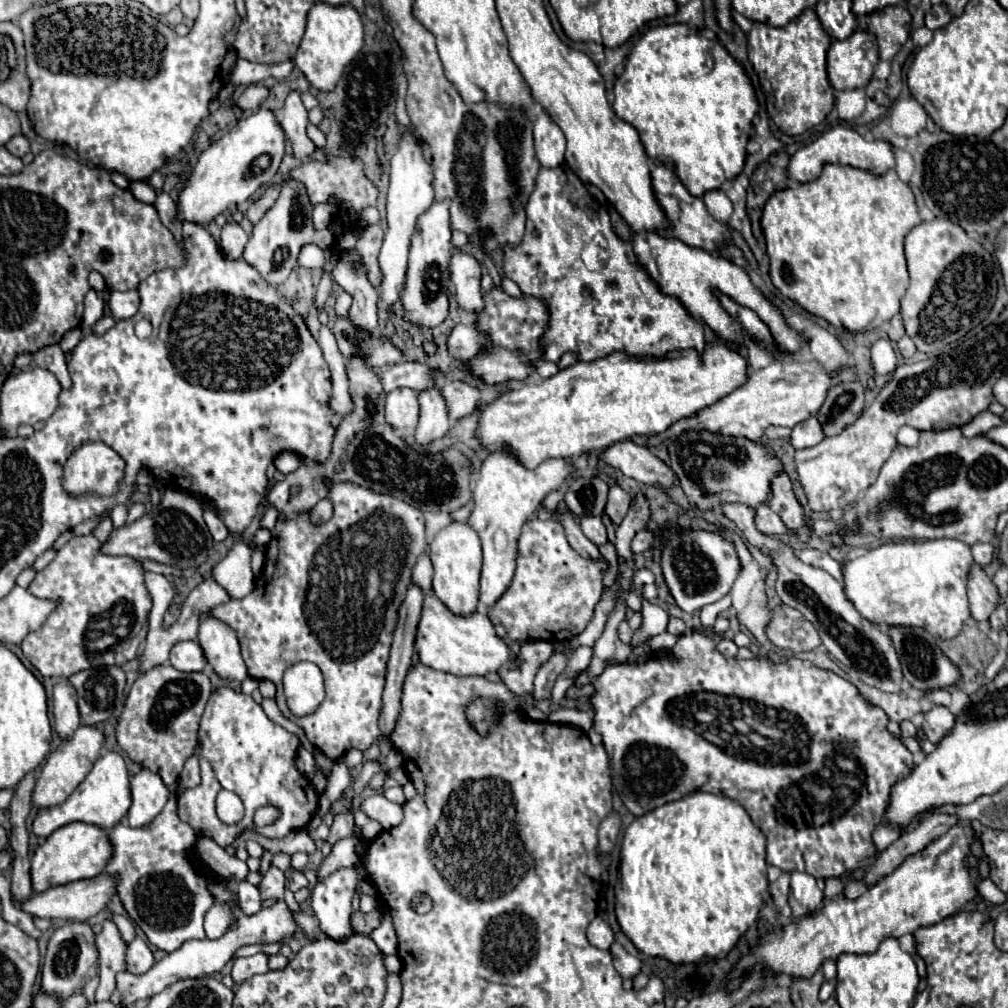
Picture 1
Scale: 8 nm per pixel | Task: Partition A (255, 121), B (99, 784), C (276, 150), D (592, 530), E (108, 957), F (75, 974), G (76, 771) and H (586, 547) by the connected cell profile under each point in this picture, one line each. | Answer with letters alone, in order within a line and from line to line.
A C
B
D
E
F
G
H

